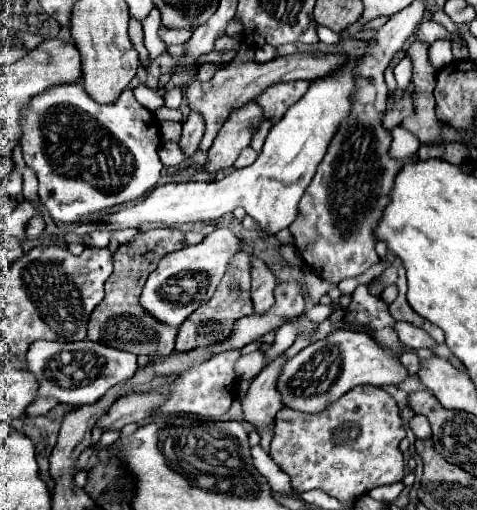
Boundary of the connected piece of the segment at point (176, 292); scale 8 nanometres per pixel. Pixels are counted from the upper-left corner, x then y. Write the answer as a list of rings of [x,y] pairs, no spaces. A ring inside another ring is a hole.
[[[217,227],[215,231],[205,235],[201,243],[187,245],[175,253],[165,255],[143,287],[141,293],[143,309],[155,315],[161,323],[179,327],[199,305],[203,305],[213,297],[215,287],[223,279],[231,257],[235,257],[239,251],[241,251],[239,237],[227,227]],[[191,273],[203,273],[203,275],[191,275]]]

